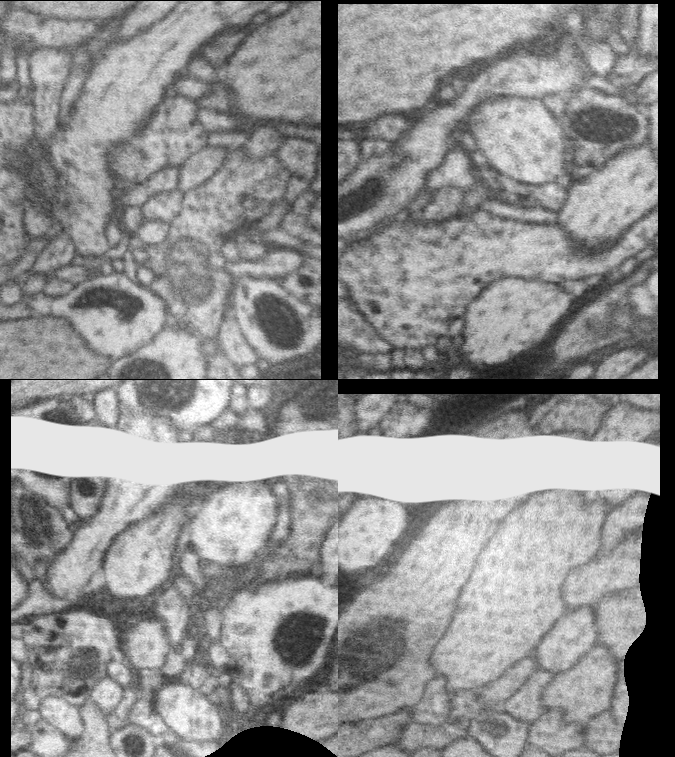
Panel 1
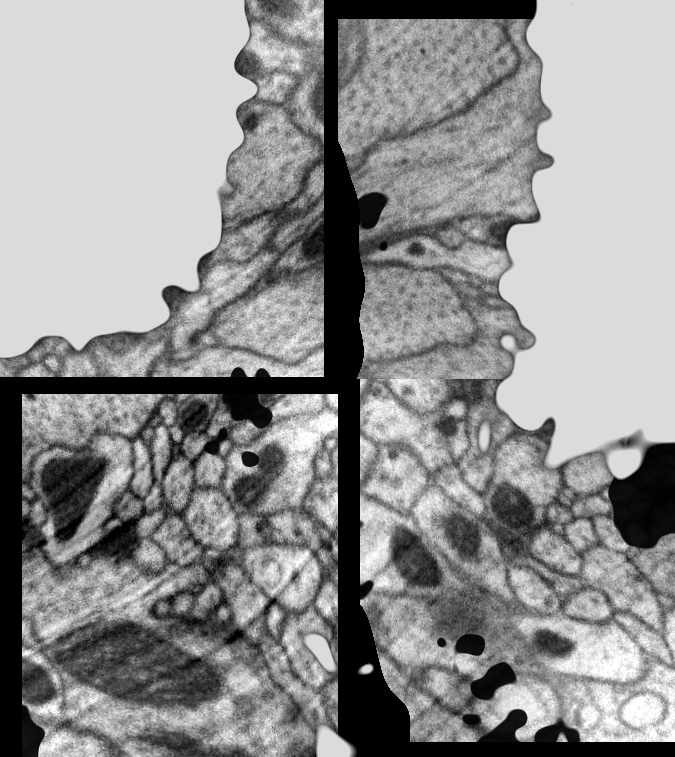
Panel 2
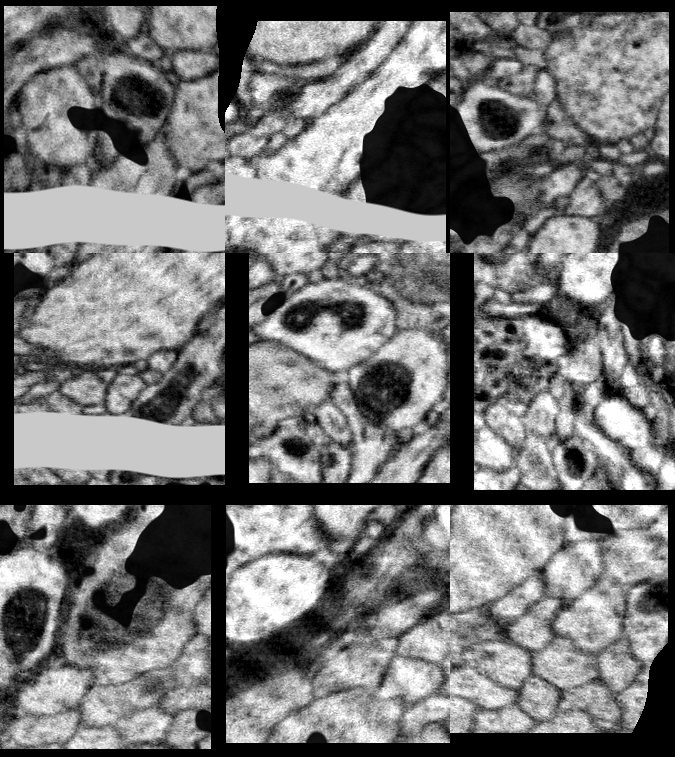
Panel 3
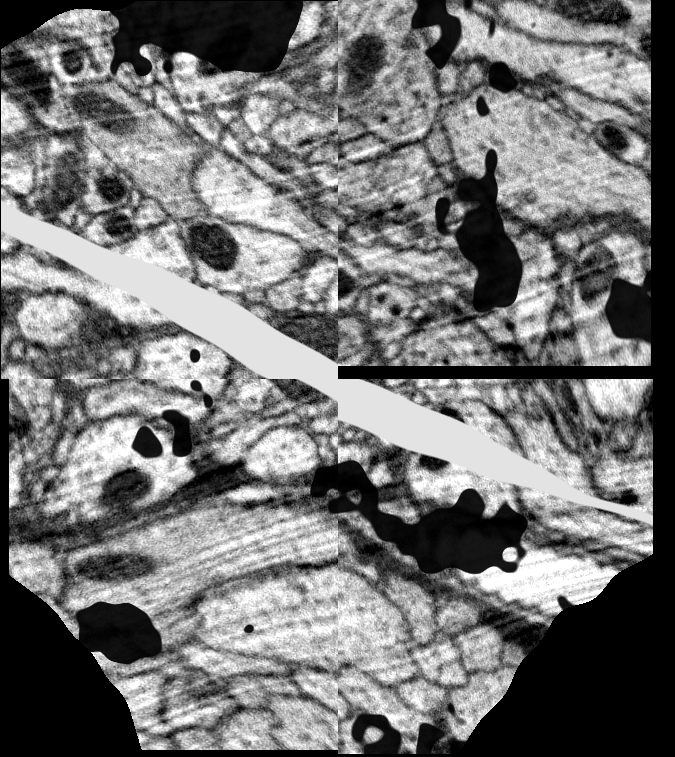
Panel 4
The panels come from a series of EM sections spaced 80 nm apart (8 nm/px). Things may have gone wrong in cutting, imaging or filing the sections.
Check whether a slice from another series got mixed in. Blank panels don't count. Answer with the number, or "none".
2

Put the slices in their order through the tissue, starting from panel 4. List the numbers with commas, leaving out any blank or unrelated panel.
4, 1, 3

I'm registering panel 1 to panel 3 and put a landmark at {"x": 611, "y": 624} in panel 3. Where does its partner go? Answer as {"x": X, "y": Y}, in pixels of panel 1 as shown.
{"x": 608, "y": 689}

